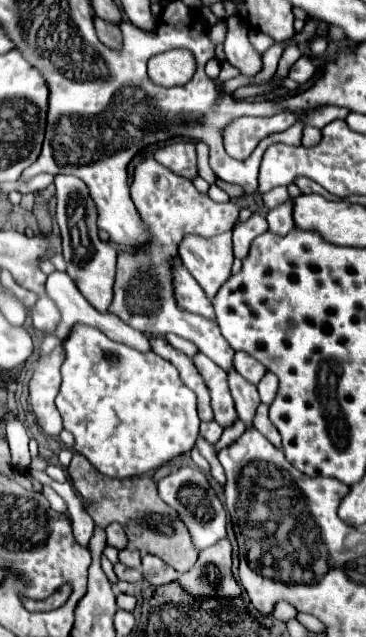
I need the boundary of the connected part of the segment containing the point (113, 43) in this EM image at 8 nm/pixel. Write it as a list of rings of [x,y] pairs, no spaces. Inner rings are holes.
[[[94,19],[94,25],[96,25],[96,33],[98,33],[98,39],[108,47],[108,49],[114,49],[114,51],[120,51],[122,49],[122,33],[118,27],[114,27],[112,23],[106,23],[104,19]]]

